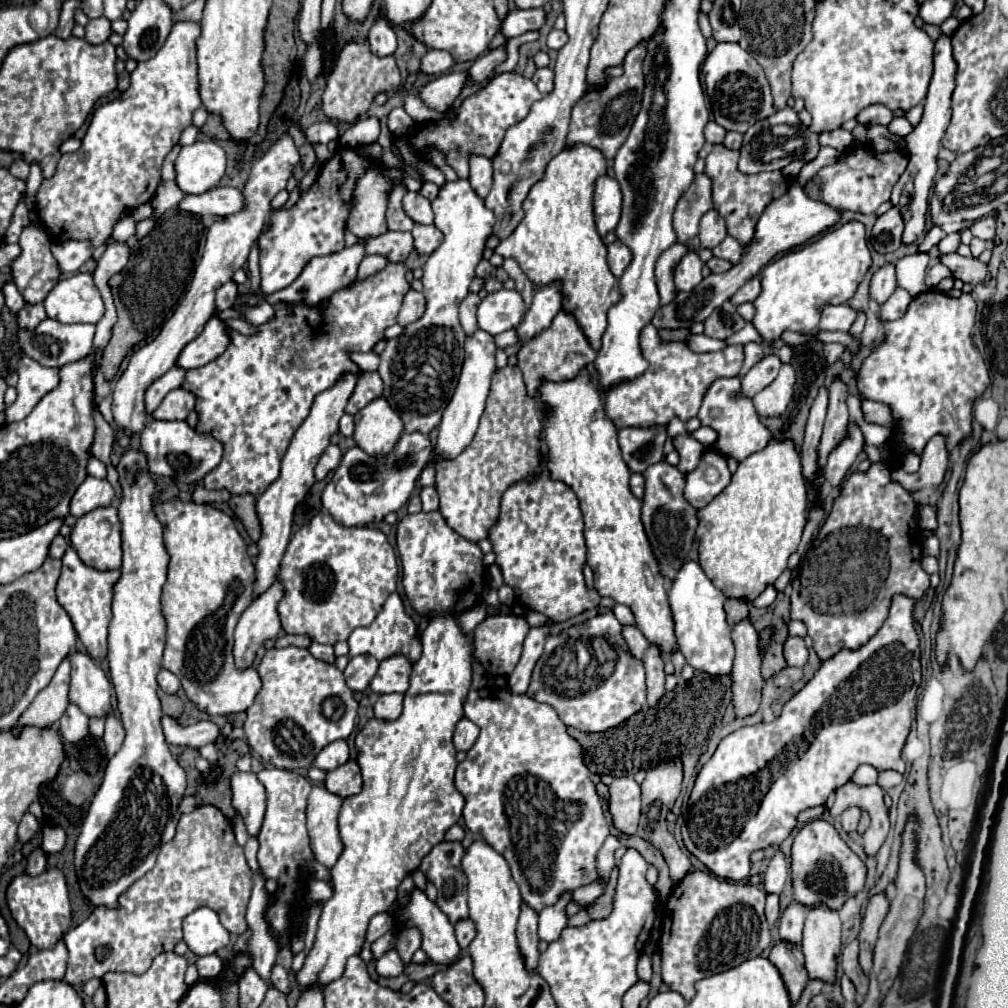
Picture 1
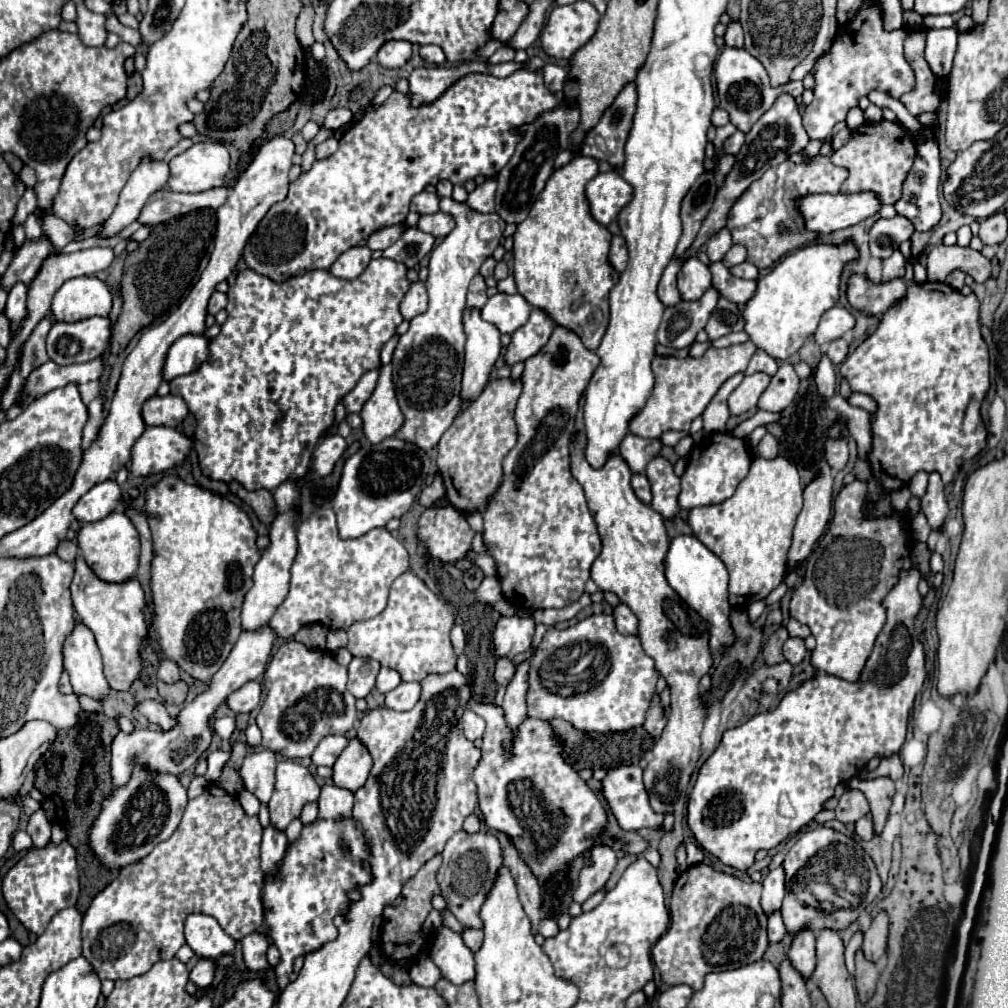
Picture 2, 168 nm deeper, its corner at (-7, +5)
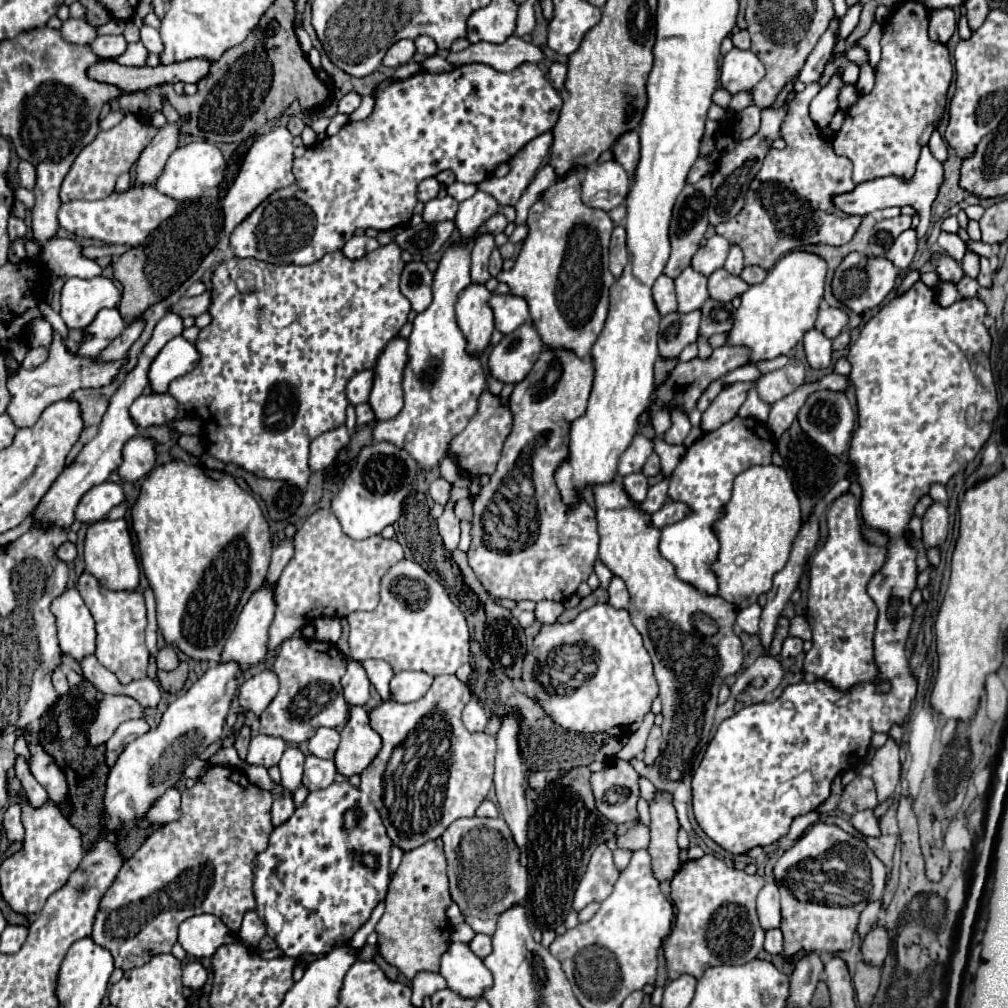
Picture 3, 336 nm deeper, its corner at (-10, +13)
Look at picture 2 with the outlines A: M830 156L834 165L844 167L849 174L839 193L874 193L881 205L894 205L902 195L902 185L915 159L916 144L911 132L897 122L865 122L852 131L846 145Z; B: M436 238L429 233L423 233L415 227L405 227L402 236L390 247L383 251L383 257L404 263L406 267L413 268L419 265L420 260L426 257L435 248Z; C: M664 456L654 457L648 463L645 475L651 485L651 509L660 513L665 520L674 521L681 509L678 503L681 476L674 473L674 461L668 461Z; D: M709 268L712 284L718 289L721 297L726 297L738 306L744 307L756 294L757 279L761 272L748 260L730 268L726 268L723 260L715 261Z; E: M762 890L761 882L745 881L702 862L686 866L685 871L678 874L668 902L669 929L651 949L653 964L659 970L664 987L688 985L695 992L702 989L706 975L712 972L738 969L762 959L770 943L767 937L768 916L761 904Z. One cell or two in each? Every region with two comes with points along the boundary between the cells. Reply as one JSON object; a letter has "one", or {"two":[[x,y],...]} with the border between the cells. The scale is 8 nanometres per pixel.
{"A":"one","B":"one","C":"one","D":{"two":[[729,268],[728,270],[735,276],[756,280]]},"E":"one"}

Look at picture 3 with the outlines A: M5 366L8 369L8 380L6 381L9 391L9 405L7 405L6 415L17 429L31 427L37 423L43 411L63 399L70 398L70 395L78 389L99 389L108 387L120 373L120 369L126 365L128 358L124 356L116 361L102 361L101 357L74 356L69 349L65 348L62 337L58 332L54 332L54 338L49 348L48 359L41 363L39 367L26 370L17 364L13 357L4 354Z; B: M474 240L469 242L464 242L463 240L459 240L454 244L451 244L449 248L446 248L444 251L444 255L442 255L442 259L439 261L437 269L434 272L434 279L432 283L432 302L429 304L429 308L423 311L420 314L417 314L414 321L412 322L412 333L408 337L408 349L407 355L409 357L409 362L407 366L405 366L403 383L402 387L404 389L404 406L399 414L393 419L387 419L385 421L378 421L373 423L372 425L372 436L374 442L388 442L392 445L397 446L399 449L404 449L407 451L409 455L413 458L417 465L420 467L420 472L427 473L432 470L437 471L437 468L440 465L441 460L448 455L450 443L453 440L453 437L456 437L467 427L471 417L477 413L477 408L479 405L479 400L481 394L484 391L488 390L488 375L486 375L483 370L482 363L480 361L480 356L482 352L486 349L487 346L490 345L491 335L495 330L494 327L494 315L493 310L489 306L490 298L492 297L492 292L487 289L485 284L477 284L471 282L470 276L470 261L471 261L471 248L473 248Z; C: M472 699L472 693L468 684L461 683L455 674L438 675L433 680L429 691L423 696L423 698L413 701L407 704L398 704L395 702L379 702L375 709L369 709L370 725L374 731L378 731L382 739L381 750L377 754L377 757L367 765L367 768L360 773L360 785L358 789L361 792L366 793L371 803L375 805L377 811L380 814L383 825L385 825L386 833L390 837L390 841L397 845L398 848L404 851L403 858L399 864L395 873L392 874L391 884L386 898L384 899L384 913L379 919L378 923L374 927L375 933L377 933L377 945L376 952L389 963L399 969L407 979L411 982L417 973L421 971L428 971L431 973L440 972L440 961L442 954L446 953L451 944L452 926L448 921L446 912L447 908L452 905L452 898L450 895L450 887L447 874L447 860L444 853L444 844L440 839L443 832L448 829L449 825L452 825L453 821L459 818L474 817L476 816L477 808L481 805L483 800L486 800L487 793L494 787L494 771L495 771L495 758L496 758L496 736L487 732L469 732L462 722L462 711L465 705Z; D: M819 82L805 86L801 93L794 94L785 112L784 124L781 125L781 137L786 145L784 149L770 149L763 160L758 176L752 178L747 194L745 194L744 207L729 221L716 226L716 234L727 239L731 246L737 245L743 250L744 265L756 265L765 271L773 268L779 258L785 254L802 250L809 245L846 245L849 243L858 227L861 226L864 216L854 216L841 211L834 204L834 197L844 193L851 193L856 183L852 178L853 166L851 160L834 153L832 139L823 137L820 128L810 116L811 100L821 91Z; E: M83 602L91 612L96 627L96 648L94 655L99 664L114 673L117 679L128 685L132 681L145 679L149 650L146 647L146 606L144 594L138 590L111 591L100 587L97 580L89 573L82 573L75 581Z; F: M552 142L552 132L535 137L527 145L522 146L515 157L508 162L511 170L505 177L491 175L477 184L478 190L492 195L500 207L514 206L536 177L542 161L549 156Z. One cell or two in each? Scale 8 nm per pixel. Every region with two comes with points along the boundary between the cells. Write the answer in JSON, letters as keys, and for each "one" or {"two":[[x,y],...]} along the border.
{"A":"one","B":{"two":[[471,283],[457,296],[454,314],[456,323],[464,334],[467,350],[479,356]]},"C":{"two":[[439,838],[427,840],[415,848],[404,852]]},"D":"one","E":"one","F":"one"}

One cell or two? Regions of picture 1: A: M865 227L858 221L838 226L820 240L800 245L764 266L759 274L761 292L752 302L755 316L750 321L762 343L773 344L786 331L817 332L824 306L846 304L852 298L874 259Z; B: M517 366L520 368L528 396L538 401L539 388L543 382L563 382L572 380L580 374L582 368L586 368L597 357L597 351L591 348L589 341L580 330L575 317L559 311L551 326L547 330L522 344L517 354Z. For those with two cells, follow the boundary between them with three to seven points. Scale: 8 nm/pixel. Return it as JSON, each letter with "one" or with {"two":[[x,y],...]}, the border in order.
{"A":"one","B":"one"}

